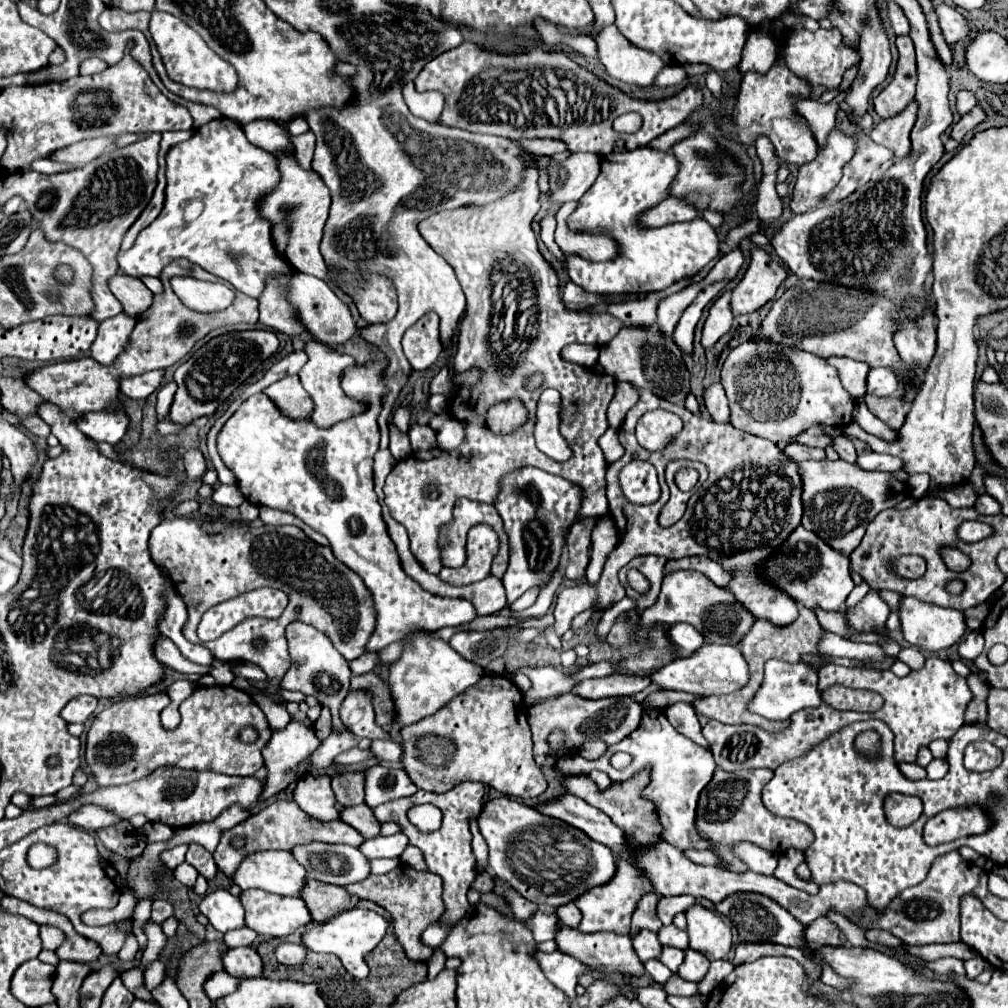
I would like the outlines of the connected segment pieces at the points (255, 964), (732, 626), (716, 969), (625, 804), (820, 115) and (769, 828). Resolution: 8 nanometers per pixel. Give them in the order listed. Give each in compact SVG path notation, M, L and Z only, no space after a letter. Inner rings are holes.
M254 947L228 949L228 953L224 955L224 967L230 975L240 979L262 977L262 959Z
M678 571L678 573L670 573L664 577L658 601L640 615L638 627L648 629L654 623L666 623L666 625L690 623L698 631L702 631L702 635L706 635L706 639L710 639L710 643L738 645L744 639L744 635L750 631L754 621L756 621L754 615L736 601L732 591L716 587L702 573Z
M714 961L710 965L710 971L706 975L706 979L702 979L702 983L698 983L700 987L700 993L702 995L710 995L710 991L734 969L734 965L730 961Z
M556 765L552 767L560 777L562 777L562 785L572 793L572 795L578 795L580 799L584 799L586 803L598 807L600 811L604 811L614 825L622 827L624 831L624 837L626 837L626 845L630 847L632 853L636 851L642 851L642 849L648 849L648 847L654 847L656 843L662 841L662 825L658 821L658 813L656 813L656 805L642 797L642 789L650 783L650 767L644 767L640 769L634 777L630 777L628 781L624 783L618 783L618 781L612 781L612 785L606 789L606 791L600 791L596 787L596 783L586 775L586 773L562 773Z
M846 89L840 91L830 103L822 103L818 99L800 99L800 101L796 101L798 111L808 119L808 123L810 123L810 127L814 131L818 147L822 145L822 139L828 135L828 131L832 131L834 121L836 121L838 105L844 99L846 99Z
M716 769L712 781L702 789L696 809L696 831L702 839L708 839L712 843L712 851L722 859L722 867L730 871L746 871L746 863L738 859L732 851L734 843L748 841L754 843L770 853L784 853L786 849L794 847L800 851L806 851L814 841L814 833L804 823L794 819L782 819L772 815L764 803L762 803L762 787L772 779L770 769L746 769L746 771L722 771Z

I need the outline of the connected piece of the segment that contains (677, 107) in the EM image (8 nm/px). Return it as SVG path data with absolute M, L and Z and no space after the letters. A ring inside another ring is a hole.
M462 43L460 47L450 49L426 63L424 71L420 71L414 83L418 91L438 89L444 93L446 103L440 121L448 127L476 133L476 123L482 123L482 133L512 135L514 141L558 137L566 143L568 151L590 151L602 157L610 155L614 143L624 137L612 129L612 121L622 113L638 111L642 115L644 125L640 129L640 145L648 145L658 135L684 123L694 109L702 107L702 91L696 83L686 85L674 97L640 101L586 71L566 53L552 53L544 51L542 47L532 47L530 51L518 55L502 55L480 49L476 43ZM486 115L494 115L494 121L510 121L510 115L512 121L550 121L550 127L548 123L498 123L494 127L494 123L484 123Z

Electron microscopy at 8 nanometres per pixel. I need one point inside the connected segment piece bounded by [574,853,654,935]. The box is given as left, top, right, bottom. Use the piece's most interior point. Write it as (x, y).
(609, 907)

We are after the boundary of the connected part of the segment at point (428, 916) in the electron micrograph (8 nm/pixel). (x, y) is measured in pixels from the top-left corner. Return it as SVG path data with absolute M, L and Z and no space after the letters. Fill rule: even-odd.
M398 865L394 871L384 875L370 875L360 883L352 883L346 887L350 893L358 895L360 899L370 899L382 905L394 919L394 931L398 941L402 943L408 959L412 961L428 961L434 953L432 947L426 947L420 941L422 931L434 923L444 913L442 901L442 877L436 873L422 873L408 865Z

